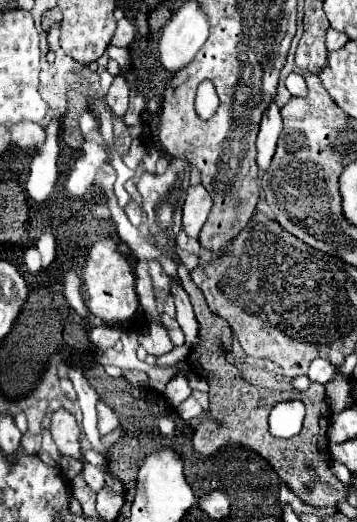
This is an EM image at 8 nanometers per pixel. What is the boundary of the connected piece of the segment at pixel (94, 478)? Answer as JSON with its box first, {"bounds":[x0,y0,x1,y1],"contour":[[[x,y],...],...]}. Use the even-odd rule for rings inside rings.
{"bounds":[83,465,105,493],"contour":[[[85,465],[87,469],[83,469],[83,477],[85,477],[85,481],[87,481],[87,485],[91,487],[91,491],[98,493],[101,491],[101,487],[103,487],[103,479],[105,479],[105,473],[103,471],[99,471],[97,467],[93,467],[93,465]]]}

